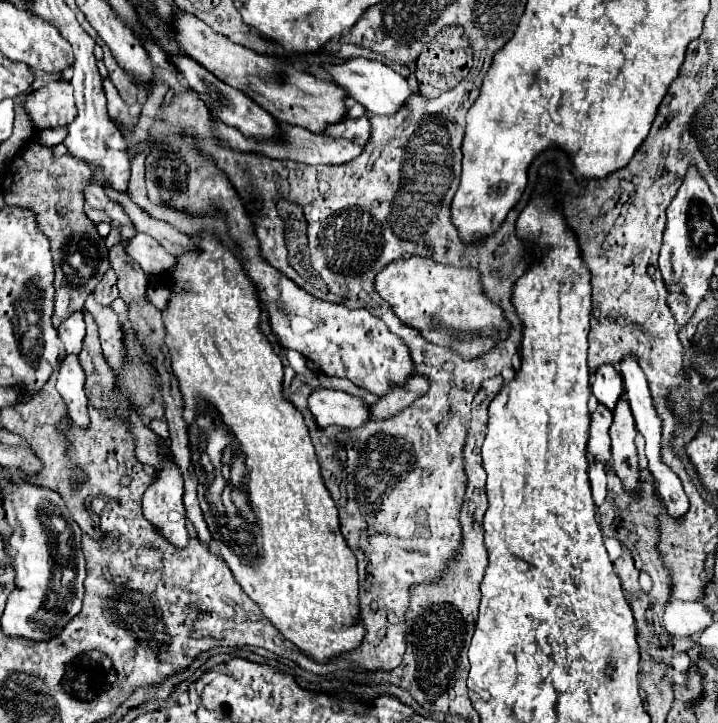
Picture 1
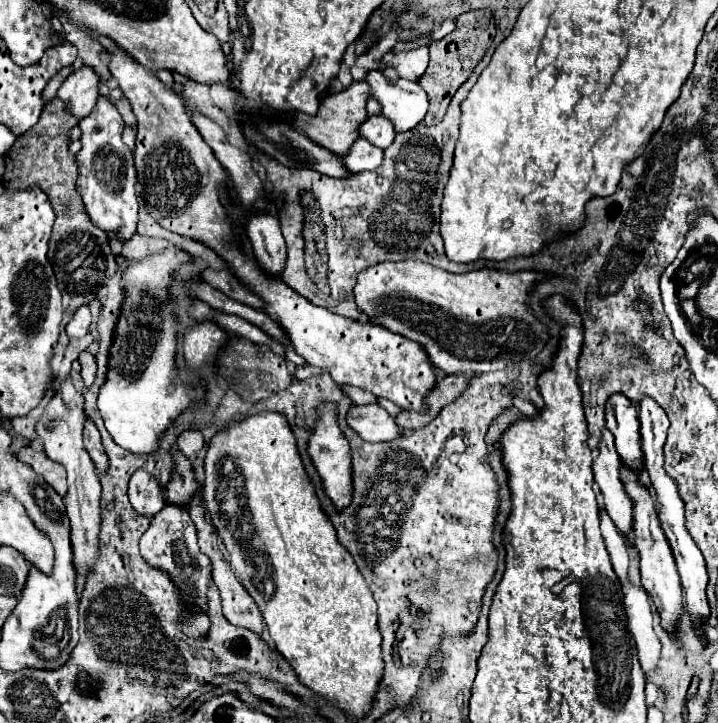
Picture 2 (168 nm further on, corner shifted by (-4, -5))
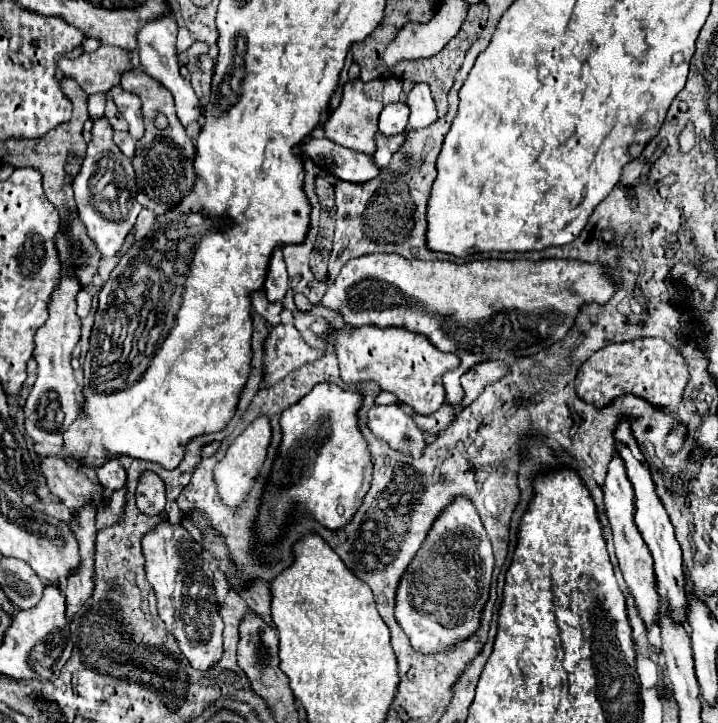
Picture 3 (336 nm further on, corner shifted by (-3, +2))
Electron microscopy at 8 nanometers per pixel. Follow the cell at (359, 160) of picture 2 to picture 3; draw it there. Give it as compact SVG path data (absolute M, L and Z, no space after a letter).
M404 130L402 134L396 134L396 136L384 136L384 134L380 134L378 132L378 136L376 136L376 152L372 154L374 156L374 160L376 160L376 164L380 166L380 168L386 168L388 164L390 164L390 160L392 160L392 156L402 148L402 144L406 142L406 136L408 136L408 132L410 130Z

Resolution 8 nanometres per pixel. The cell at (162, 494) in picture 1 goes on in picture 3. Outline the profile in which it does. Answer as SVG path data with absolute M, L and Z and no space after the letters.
M170 522L158 524L142 540L146 556L146 574L158 598L158 612L166 630L178 640L182 654L196 670L210 670L222 658L222 618L216 606L216 594L212 584L212 568L200 542L194 542L192 534L184 526L172 526Z

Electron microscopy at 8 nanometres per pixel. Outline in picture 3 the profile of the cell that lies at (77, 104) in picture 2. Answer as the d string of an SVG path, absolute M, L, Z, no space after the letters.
M100 46L96 52L84 52L76 60L62 58L58 66L64 76L74 78L86 94L108 92L120 84L122 74L134 70L128 52L116 46Z

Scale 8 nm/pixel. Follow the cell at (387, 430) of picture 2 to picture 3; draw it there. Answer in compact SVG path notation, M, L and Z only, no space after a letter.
M374 406L368 412L368 426L374 436L384 438L392 450L420 458L428 440L416 426L414 418L404 414L398 406Z

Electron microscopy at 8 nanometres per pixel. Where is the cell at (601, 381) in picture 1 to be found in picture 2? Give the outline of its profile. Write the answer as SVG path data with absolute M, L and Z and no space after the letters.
M615 393L605 405L605 421L607 429L615 435L615 449L621 455L623 463L635 469L643 469L637 407L633 407L633 403L625 395Z

